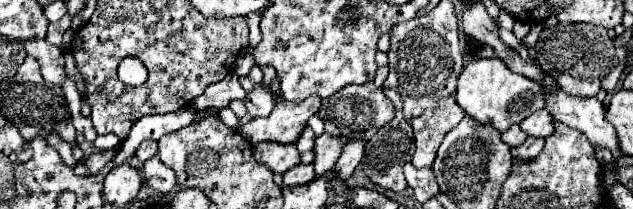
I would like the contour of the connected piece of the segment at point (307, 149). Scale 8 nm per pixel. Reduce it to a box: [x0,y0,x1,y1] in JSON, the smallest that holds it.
[297,126,317,164]

